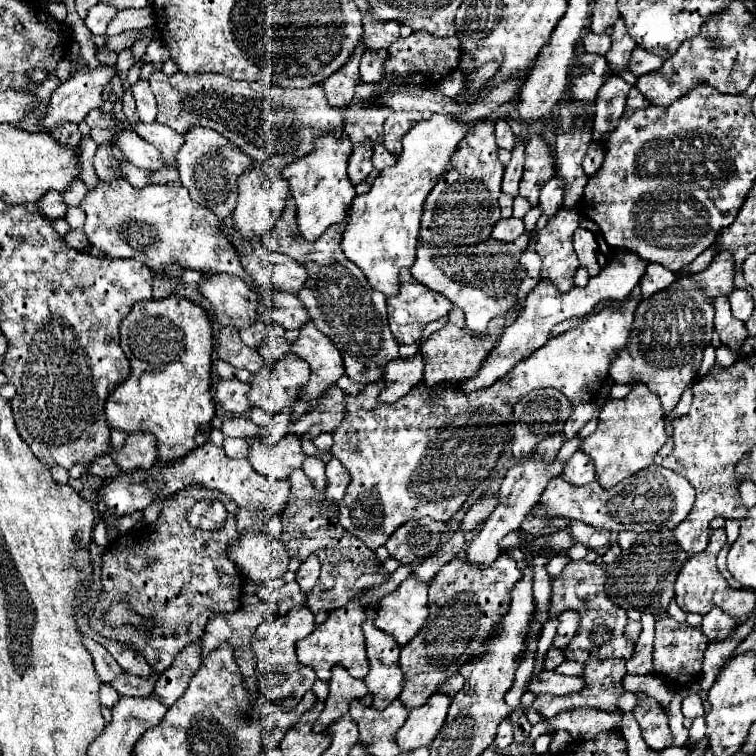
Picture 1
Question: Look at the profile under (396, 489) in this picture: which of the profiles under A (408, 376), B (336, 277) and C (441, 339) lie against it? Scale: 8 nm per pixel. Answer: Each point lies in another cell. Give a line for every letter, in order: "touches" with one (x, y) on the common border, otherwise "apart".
A: touches (399, 397)
B: touches (363, 386)
C: touches (438, 382)

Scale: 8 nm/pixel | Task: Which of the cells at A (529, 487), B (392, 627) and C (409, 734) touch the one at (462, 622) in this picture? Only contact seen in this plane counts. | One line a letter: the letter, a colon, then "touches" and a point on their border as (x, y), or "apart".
A: touches (479, 566)
B: touches (426, 618)
C: touches (425, 701)

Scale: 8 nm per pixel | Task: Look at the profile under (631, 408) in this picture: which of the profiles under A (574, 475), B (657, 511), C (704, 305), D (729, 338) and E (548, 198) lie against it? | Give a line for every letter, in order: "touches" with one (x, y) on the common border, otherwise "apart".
A: touches (591, 460)
B: touches (623, 479)
C: touches (655, 394)
D: apart
E: apart

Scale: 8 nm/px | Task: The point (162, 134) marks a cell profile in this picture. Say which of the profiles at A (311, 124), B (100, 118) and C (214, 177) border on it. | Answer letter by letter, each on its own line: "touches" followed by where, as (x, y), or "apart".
A: touches (169, 127)
B: apart
C: touches (179, 149)

